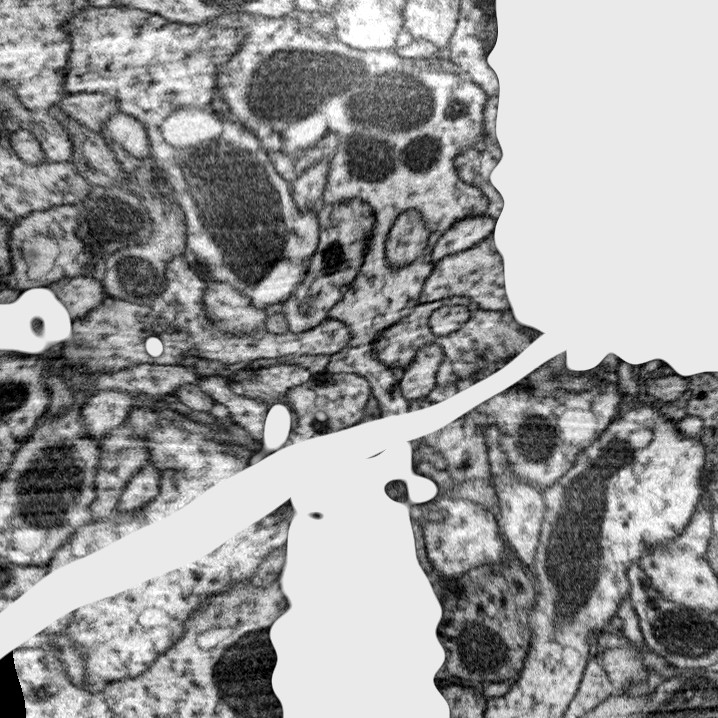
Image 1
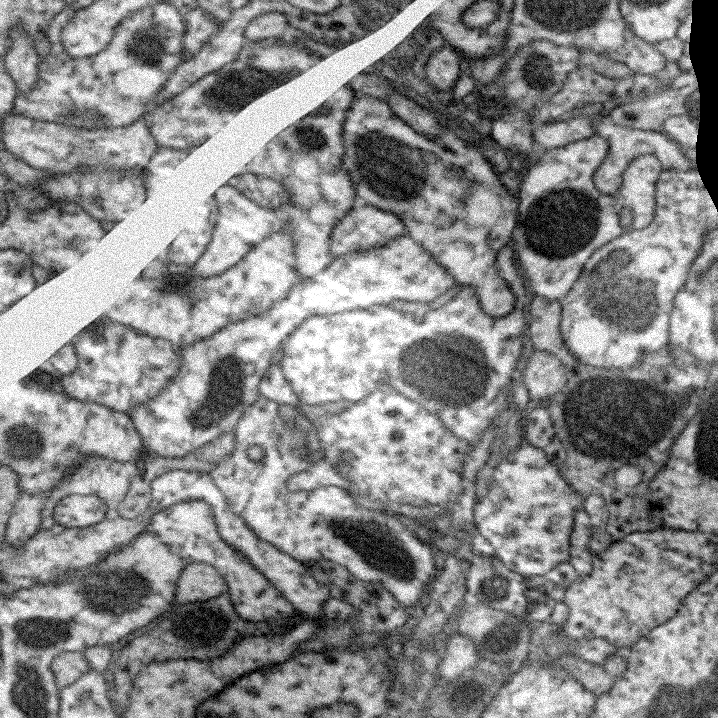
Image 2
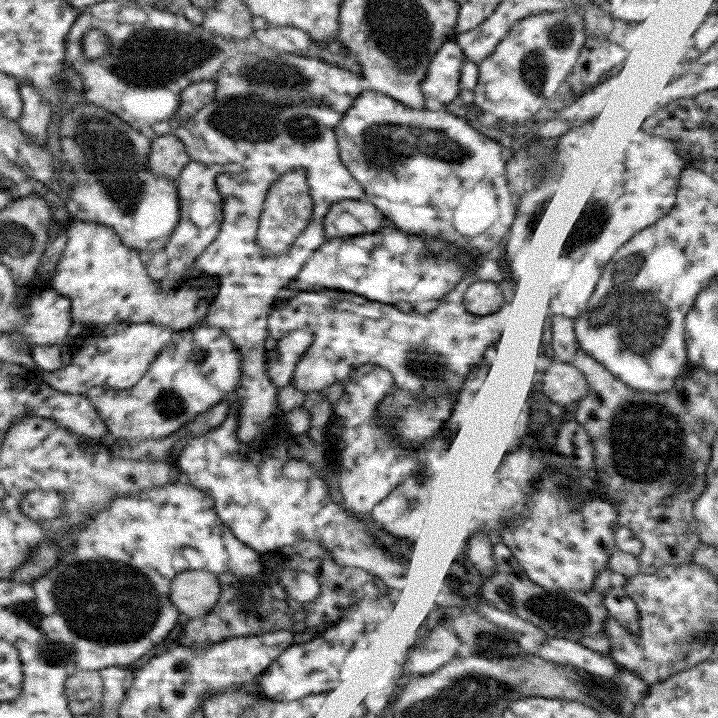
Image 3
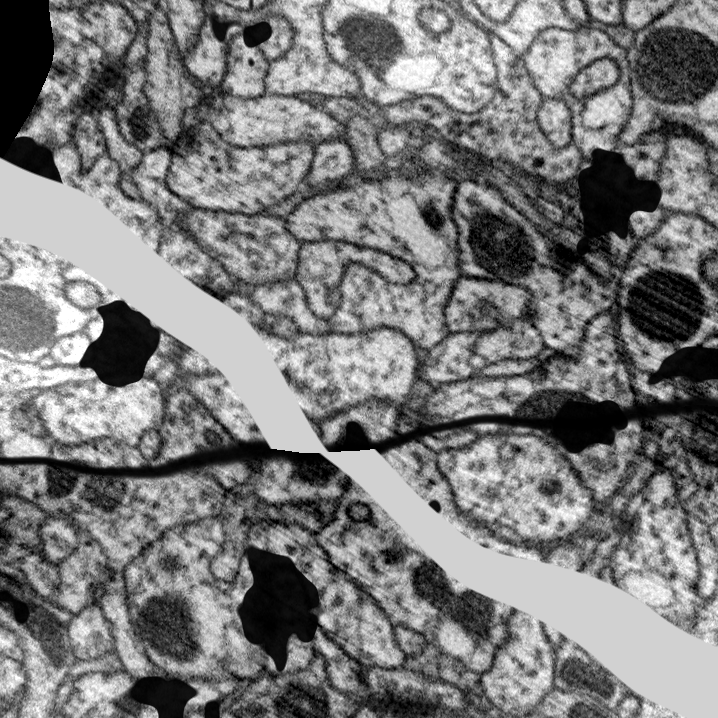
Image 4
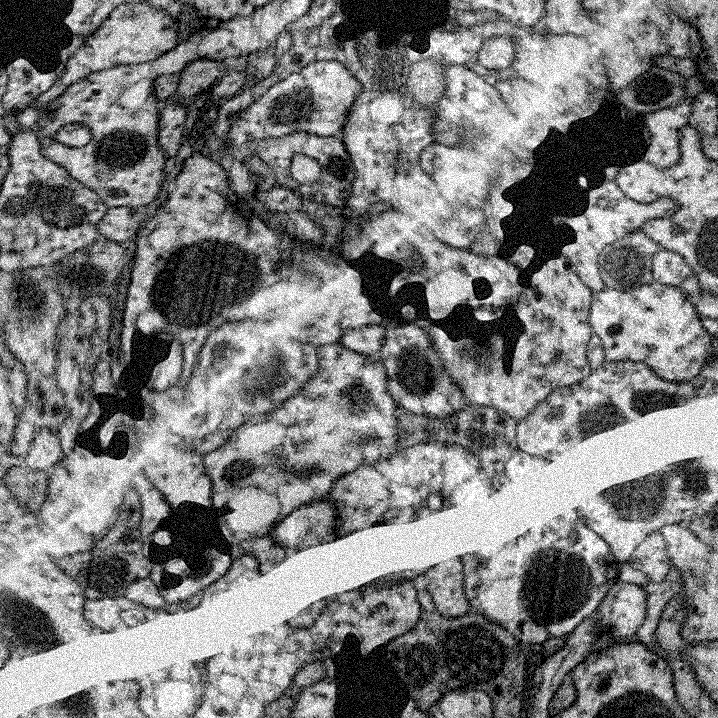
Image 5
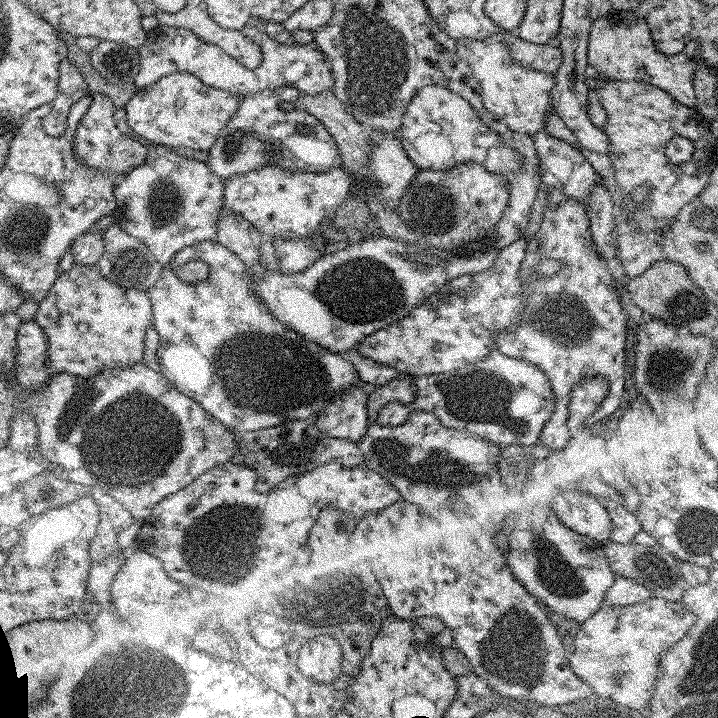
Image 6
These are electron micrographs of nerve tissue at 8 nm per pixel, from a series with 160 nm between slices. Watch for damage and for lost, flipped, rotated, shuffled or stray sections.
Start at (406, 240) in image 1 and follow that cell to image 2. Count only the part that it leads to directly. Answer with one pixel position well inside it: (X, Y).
(63, 238)

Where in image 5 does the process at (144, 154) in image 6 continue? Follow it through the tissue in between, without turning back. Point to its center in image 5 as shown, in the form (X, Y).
(661, 151)

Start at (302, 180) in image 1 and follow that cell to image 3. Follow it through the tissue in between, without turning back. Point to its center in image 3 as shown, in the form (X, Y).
(168, 157)

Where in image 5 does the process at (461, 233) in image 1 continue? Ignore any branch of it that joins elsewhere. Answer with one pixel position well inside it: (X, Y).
(333, 187)

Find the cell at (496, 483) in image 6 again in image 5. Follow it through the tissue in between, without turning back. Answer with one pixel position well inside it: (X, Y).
(269, 463)

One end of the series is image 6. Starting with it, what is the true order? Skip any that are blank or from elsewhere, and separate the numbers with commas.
6, 5, 4, 2, 3, 1

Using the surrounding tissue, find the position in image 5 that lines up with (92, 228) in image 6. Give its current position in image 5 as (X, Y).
(662, 247)

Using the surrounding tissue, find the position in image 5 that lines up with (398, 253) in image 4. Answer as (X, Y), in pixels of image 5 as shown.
(391, 136)

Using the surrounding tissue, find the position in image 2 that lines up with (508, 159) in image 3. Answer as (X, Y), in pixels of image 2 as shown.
(515, 162)

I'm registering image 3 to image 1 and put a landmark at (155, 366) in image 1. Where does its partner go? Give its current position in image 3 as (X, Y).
(27, 331)

